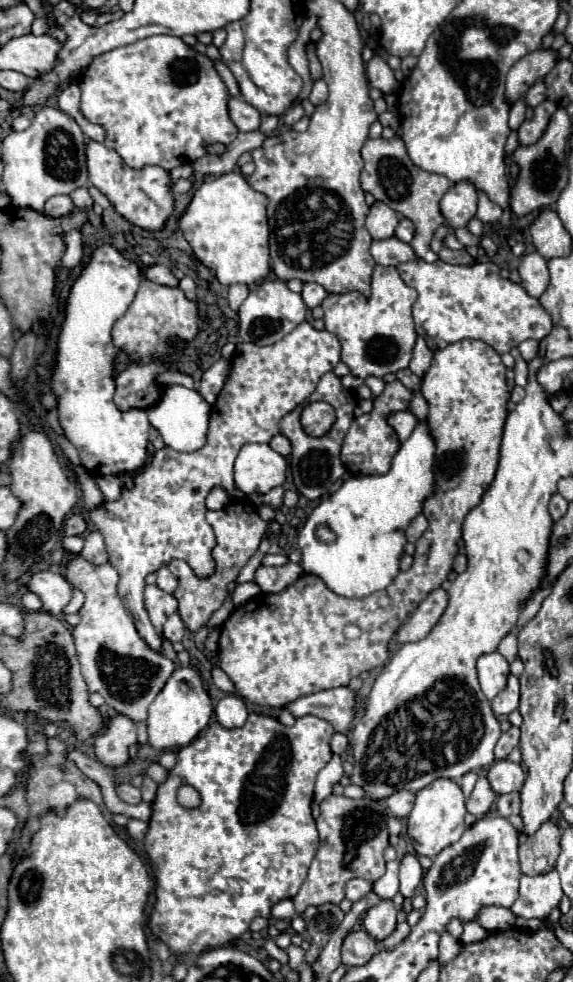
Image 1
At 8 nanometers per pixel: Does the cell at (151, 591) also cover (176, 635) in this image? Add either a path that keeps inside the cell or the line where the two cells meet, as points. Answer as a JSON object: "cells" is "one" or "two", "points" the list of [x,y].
{"cells":"two","points":[[162,638],[163,627],[166,623],[166,620],[172,614],[177,613]]}

